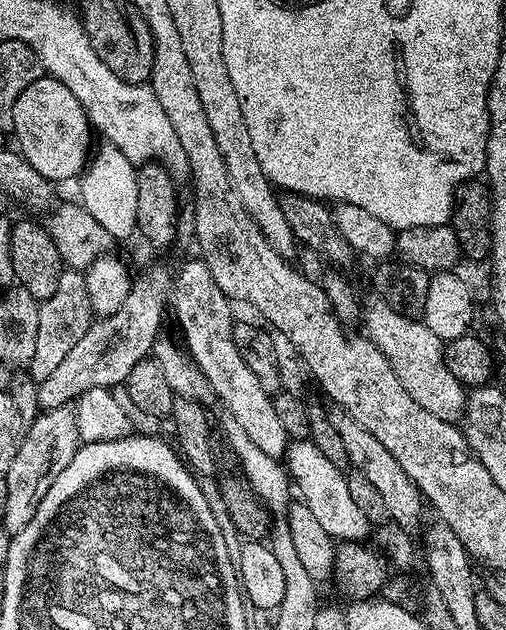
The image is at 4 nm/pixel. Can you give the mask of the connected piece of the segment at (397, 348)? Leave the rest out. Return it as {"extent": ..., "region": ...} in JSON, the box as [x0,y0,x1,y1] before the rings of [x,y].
{"extent":[361,301,467,421],"region":[[[378,301],[366,304],[361,315],[362,326],[367,326],[366,338],[381,349],[385,361],[397,373],[397,381],[405,385],[405,390],[421,409],[429,409],[433,417],[441,417],[452,421],[458,420],[463,414],[463,408],[467,406],[467,391],[462,383],[449,373],[449,365],[445,365],[443,349],[445,343],[433,333],[432,329],[426,327],[422,321],[416,321],[409,317],[401,317],[389,305]]]}

